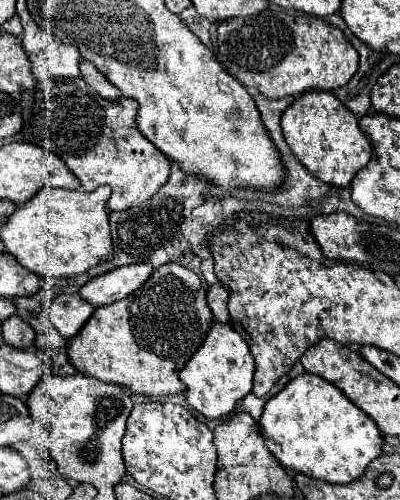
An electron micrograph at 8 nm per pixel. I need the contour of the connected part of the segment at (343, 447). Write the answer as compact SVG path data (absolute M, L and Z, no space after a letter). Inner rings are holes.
M307 372L303 376L293 378L279 394L267 400L259 426L265 438L273 440L273 442L265 442L265 446L281 462L281 466L329 484L349 484L357 480L365 472L369 462L381 454L381 446L383 446L381 432L375 428L375 422L363 410L353 406L349 398L343 392L339 392L333 384L329 384L321 376Z

